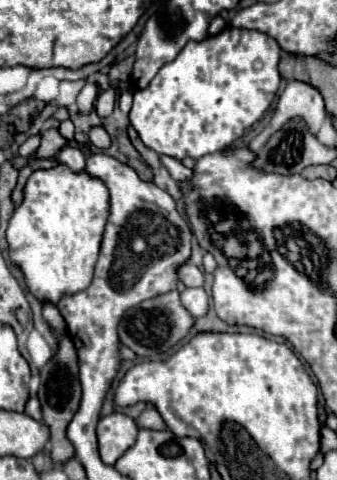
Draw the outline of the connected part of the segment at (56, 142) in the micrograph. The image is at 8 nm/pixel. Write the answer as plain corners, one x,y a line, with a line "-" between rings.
47,129
43,131
43,139
41,139
41,147
37,149
37,157
51,157
57,155
59,149
67,143
65,137
61,137
61,133
57,129

